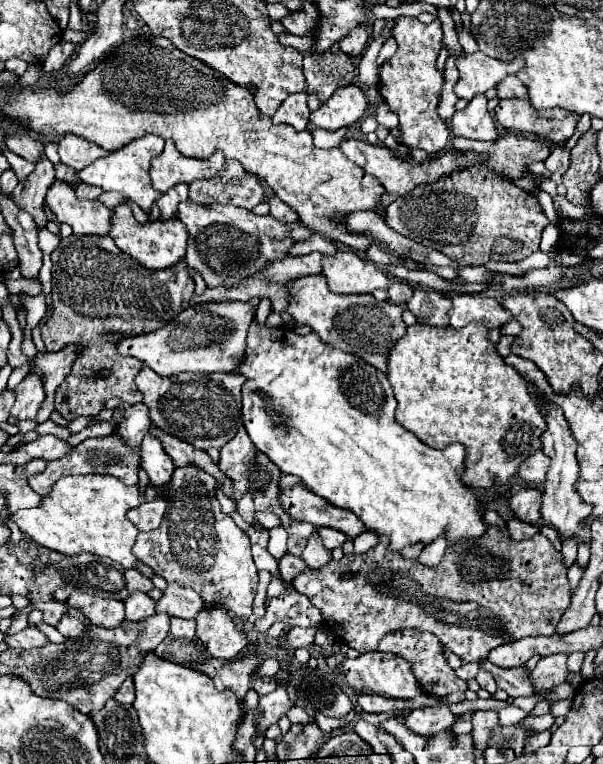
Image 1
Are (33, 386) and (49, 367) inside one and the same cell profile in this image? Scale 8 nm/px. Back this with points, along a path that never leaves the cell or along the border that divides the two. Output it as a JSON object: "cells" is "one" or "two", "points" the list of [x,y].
{"cells":"two","points":[[31,373],[39,374],[40,377],[44,379],[44,389],[46,393],[45,401],[42,404],[39,412],[37,413],[36,420]]}

